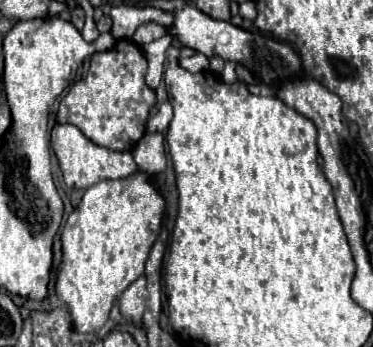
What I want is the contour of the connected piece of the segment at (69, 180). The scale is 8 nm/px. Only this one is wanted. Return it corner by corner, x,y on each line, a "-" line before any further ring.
55,125
55,129
51,131
51,141
53,141
53,151
59,159
61,171
63,171
63,179
67,187
71,189
85,191
99,181
125,179
137,171
137,165
129,151
111,151
111,149
99,147
91,143
87,137
83,137
83,133
73,125

